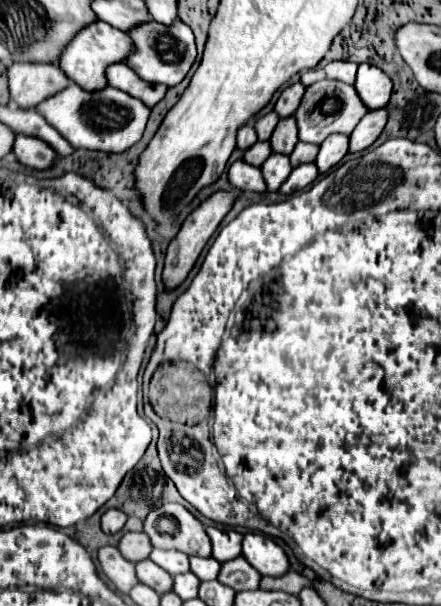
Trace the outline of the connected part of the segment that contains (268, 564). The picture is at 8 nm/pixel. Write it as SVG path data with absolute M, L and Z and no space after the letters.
M259 532L243 536L243 558L263 576L283 576L289 570L289 560L283 548Z

